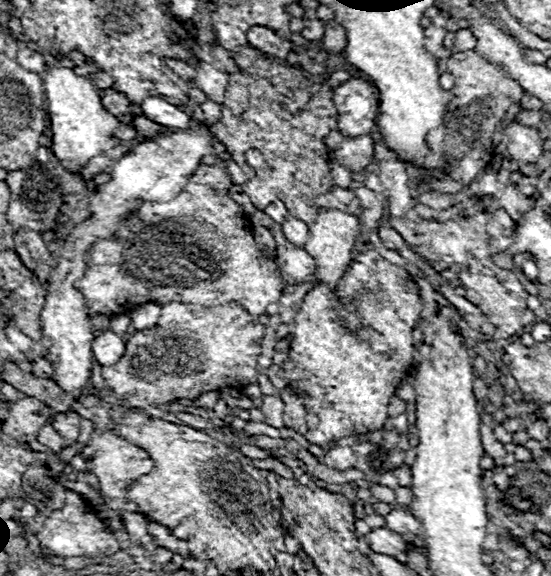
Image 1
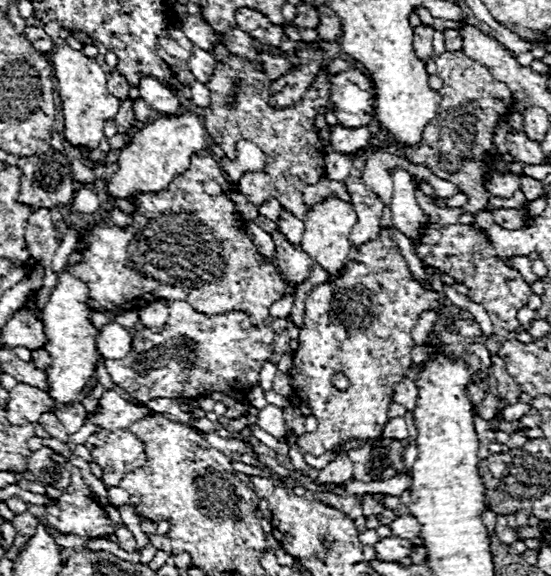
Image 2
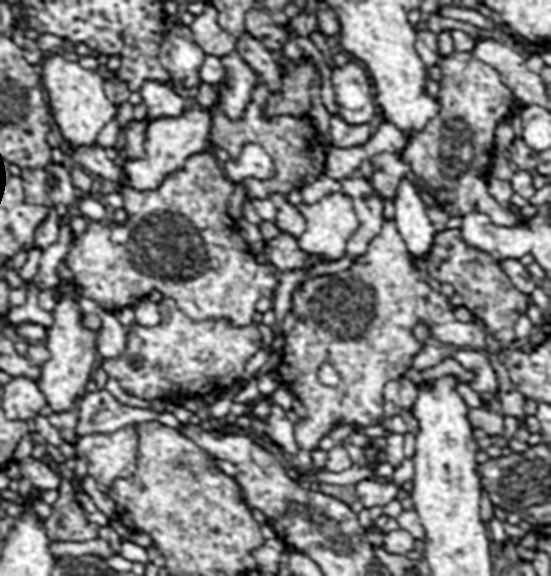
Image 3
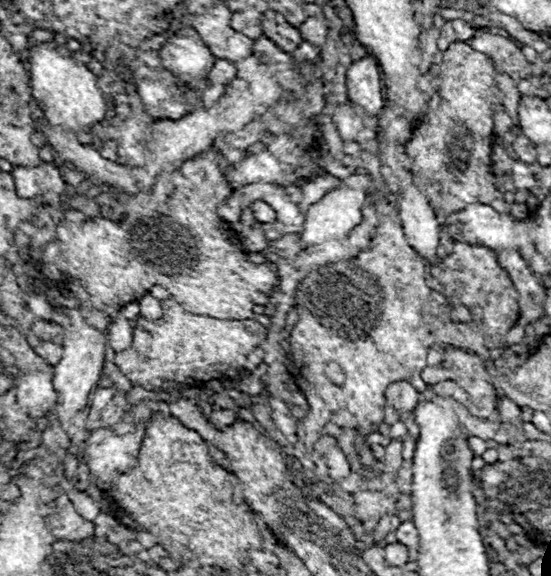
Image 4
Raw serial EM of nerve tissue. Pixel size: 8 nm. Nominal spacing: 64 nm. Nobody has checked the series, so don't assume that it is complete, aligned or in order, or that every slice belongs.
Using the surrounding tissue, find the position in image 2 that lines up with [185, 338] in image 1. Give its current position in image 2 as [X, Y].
[194, 338]

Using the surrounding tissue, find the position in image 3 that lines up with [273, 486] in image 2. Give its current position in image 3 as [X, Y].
[273, 484]

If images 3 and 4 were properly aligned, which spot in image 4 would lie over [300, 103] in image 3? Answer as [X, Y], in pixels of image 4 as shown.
[312, 102]

